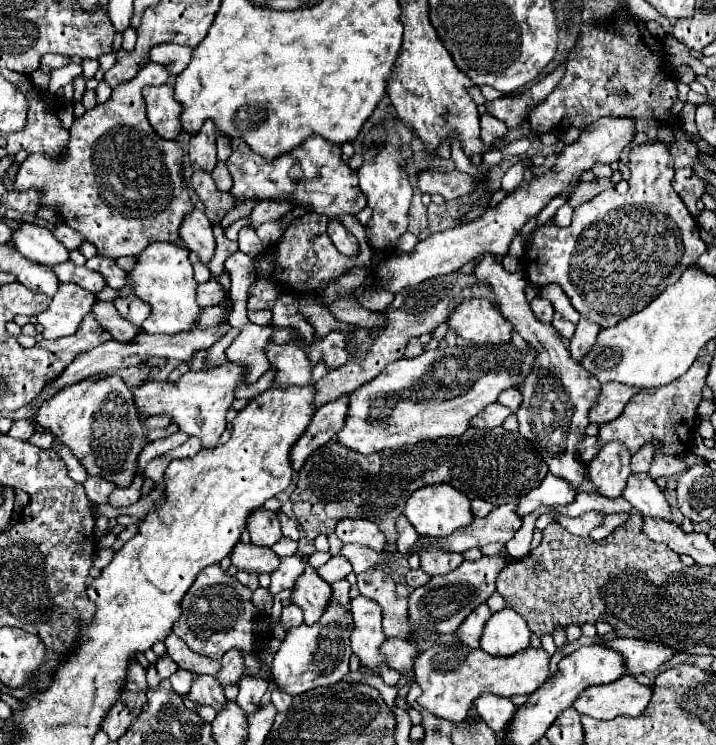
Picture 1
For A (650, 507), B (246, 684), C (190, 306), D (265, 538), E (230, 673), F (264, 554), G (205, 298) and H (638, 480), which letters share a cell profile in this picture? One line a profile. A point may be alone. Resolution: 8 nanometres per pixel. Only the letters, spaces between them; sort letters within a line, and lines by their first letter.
A H
B
C
D
E
F
G

